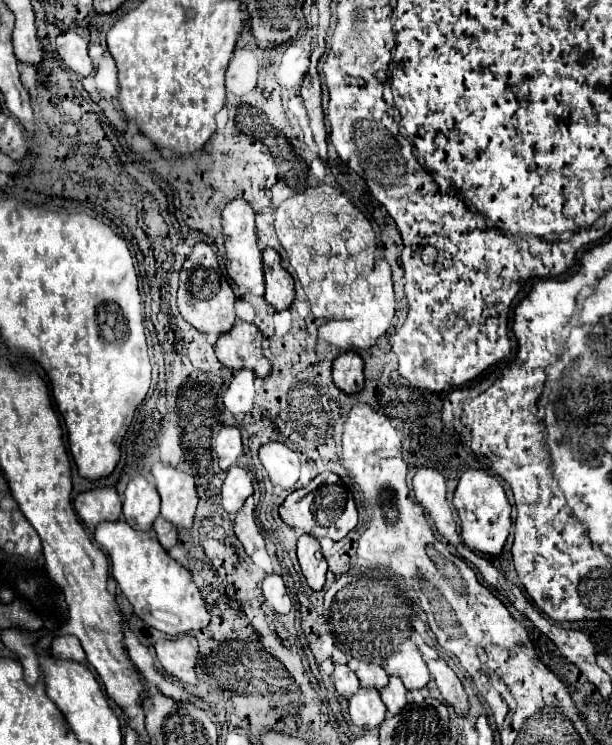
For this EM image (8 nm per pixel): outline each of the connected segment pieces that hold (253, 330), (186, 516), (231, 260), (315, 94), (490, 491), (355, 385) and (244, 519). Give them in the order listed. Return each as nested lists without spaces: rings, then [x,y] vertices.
[[[237,322],[231,332],[219,336],[215,344],[217,360],[227,368],[247,368],[259,378],[271,374],[271,364],[261,350],[261,332],[255,324]]]
[[[161,462],[153,466],[151,474],[161,496],[161,516],[177,528],[191,528],[197,508],[193,476]]]
[[[235,198],[225,206],[221,218],[223,218],[223,240],[225,240],[225,250],[227,250],[225,268],[227,268],[229,278],[241,290],[253,290],[255,286],[261,286],[263,284],[263,260],[261,260],[261,250],[257,246],[253,208],[243,198]]]
[[[321,36],[317,50],[311,54],[311,66],[309,66],[309,72],[301,84],[301,96],[303,96],[303,102],[309,112],[313,138],[319,146],[319,156],[323,160],[327,160],[327,130],[325,130],[325,116],[321,110],[321,80],[317,74],[317,62],[323,56],[323,52],[325,52],[325,42]]]
[[[475,468],[467,470],[459,478],[459,484],[453,492],[453,506],[457,508],[457,514],[461,518],[463,542],[475,552],[483,552],[487,556],[499,556],[511,530],[511,506],[499,480],[485,470]]]
[[[345,352],[333,362],[333,382],[349,396],[363,390],[363,360],[357,352]]]
[[[247,498],[245,504],[241,506],[241,510],[235,514],[235,536],[239,538],[239,542],[243,544],[247,554],[253,554],[257,548],[265,548],[265,542],[251,542],[251,534],[259,534],[259,526],[255,524],[253,518],[253,498]]]

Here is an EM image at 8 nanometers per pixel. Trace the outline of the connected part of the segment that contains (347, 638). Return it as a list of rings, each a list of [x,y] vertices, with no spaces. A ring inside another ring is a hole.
[[[365,570],[341,574],[325,592],[323,616],[335,636],[335,646],[347,656],[383,666],[389,676],[401,678],[407,690],[425,688],[429,670],[415,642],[411,640],[411,620],[417,614],[419,596],[415,588],[397,574],[385,570]]]

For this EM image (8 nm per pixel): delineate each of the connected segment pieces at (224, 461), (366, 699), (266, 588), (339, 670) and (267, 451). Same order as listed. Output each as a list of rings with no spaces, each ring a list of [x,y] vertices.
[[[223,426],[219,434],[215,436],[215,452],[219,456],[219,466],[227,470],[237,462],[237,458],[243,452],[241,446],[241,434],[235,426]]]
[[[361,688],[349,700],[349,716],[351,722],[359,728],[377,728],[387,718],[387,708],[379,698],[379,692]]]
[[[275,572],[265,576],[265,580],[263,580],[263,596],[275,608],[275,612],[279,612],[279,614],[287,614],[291,610],[291,606],[293,606],[289,596],[287,596],[283,578],[279,574],[275,574]]]
[[[335,666],[333,682],[335,682],[337,692],[345,698],[351,698],[361,688],[359,680],[355,680],[355,674],[349,670],[349,666]]]
[[[273,442],[259,448],[259,460],[263,468],[269,474],[269,480],[273,486],[281,488],[293,488],[299,480],[297,472],[297,456],[291,454],[291,448]]]

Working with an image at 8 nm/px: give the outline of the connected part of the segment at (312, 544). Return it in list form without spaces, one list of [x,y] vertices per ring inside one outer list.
[[[303,534],[297,542],[297,558],[303,570],[303,576],[307,578],[307,584],[311,590],[321,590],[325,586],[325,574],[327,574],[327,562],[321,554],[321,546],[315,538]]]

